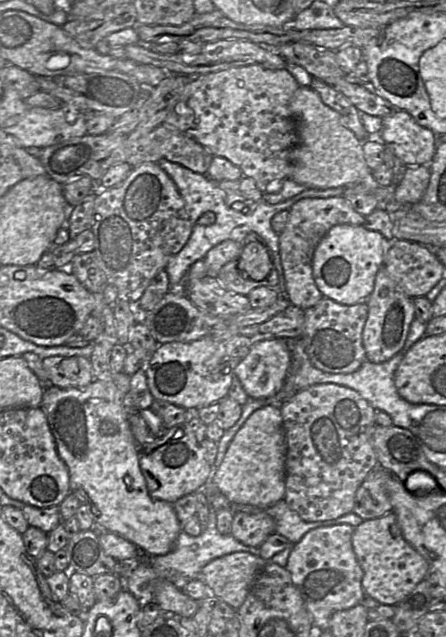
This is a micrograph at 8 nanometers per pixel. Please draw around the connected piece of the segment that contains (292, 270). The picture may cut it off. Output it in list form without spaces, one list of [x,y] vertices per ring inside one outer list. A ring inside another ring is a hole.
[[[343,197],[303,198],[289,208],[285,228],[279,233],[279,251],[285,280],[285,297],[303,310],[314,306],[323,298],[312,274],[315,248],[331,227],[339,224],[364,225],[365,217],[354,210]]]

